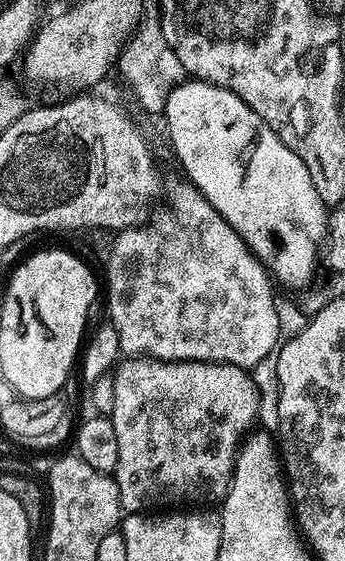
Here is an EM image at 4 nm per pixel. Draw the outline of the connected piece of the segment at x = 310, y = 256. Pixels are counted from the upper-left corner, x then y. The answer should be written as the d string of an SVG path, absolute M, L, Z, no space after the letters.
M187 79L168 94L164 113L170 144L182 163L185 179L194 184L212 202L212 206L226 219L228 226L240 234L255 258L279 285L306 290L315 283L314 271L320 264L320 249L328 236L328 205L316 194L308 166L232 90L224 90L203 80Z

